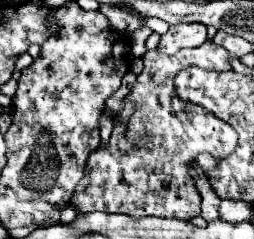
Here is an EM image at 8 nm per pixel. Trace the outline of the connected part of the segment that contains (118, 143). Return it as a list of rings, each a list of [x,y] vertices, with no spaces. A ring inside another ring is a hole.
[[[213,42],[185,48],[175,56],[157,50],[143,54],[145,68],[137,76],[131,94],[123,102],[123,110],[115,118],[111,142],[101,144],[89,156],[85,178],[81,178],[75,188],[71,204],[79,214],[99,210],[127,214],[131,218],[159,216],[179,220],[191,220],[201,214],[201,196],[193,178],[187,174],[187,168],[195,162],[199,152],[209,152],[217,160],[229,156],[237,148],[237,132],[205,108],[177,98],[173,76],[193,64],[219,72],[231,70],[229,58],[231,54]],[[133,116],[137,118],[135,122],[131,122]],[[137,134],[141,134],[141,138]]]

